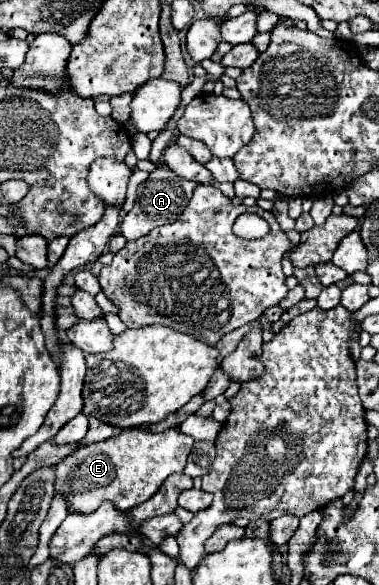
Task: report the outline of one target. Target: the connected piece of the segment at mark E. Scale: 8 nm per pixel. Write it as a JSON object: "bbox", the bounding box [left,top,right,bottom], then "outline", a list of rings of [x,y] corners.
{"bbox":[56,427,194,513],"outline":[[[144,427],[124,429],[116,437],[80,447],[74,455],[62,459],[56,465],[56,491],[62,491],[68,505],[80,513],[96,511],[102,501],[112,501],[118,509],[128,511],[148,501],[172,473],[184,471],[192,445],[194,439],[184,435],[178,427],[170,427],[162,433]]]}

